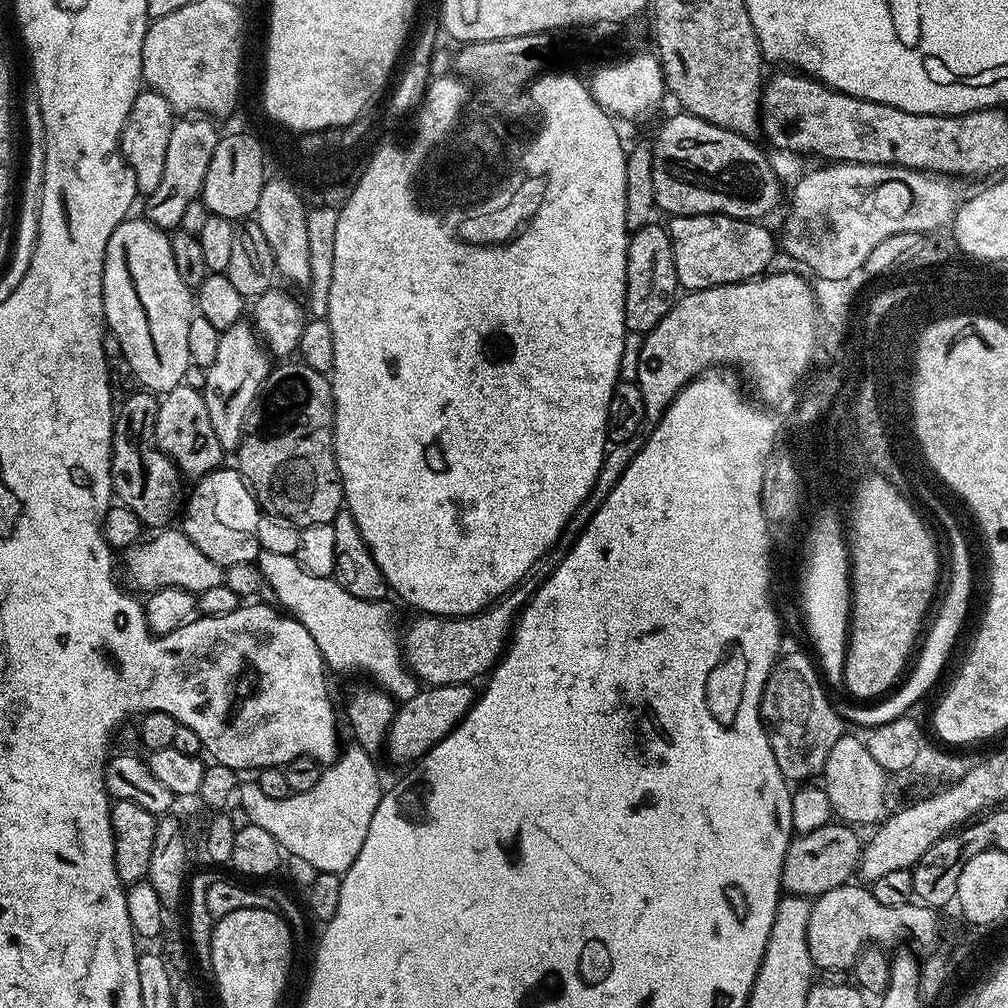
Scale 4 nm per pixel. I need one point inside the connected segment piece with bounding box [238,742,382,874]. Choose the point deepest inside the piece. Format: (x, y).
(326, 825)

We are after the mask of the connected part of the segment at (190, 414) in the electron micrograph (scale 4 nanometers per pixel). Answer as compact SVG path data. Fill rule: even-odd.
M185 382L163 393L156 423L156 445L176 463L185 477L199 478L225 463L226 453L214 434L210 413L206 410L204 393Z

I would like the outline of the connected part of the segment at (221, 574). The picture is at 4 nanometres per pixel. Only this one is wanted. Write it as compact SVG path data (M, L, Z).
M183 530L172 531L157 531L153 535L156 536L153 540L141 539L123 553L123 579L125 581L128 579L137 593L151 594L160 588L178 587L199 594L206 590L214 590L214 586L225 583L225 569L222 565L212 561L211 558L206 558L206 554L202 554L202 550L198 550L198 546L194 546L194 542L186 538Z

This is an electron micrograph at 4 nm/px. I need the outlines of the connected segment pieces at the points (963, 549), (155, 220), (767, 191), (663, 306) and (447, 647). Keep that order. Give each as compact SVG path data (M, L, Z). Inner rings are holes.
M936 505L934 512L941 526L948 534L948 542L950 544L950 578L948 580L948 590L928 634L926 632L923 637L916 656L918 660L914 666L914 670L911 672L908 680L906 678L901 683L901 686L903 685L902 688L898 692L893 691L888 697L885 697L879 702L871 704L859 704L856 702L851 702L852 704L850 704L846 702L837 705L837 712L841 719L849 725L856 724L858 726L866 726L865 728L873 728L909 713L912 710L911 707L939 678L964 626L970 608L970 596L972 594L972 562L970 560L968 544L955 518L944 505Z
M180 118L170 130L170 142L166 146L166 163L162 170L162 183L158 190L147 193L148 205L142 212L143 219L165 230L181 227L184 215L192 203L201 199L200 191L206 182L206 170L210 170L210 158L222 135L221 129L215 128L208 118Z
M672 116L654 139L654 198L661 213L673 216L733 216L763 221L780 200L780 180L755 139L712 125L702 117Z
M653 222L635 229L628 242L628 265L626 266L626 298L624 299L624 327L629 333L646 334L666 318L666 314L676 305L678 285L676 282L676 267L672 253L672 238L668 235L663 223Z
M552 552L542 554L538 562L526 574L517 587L511 588L505 596L488 605L473 616L430 616L417 615L416 621L402 632L404 663L421 685L441 688L451 684L472 684L476 679L487 677L504 654L512 635L516 617L532 599L532 595L550 578L556 566L557 557Z

